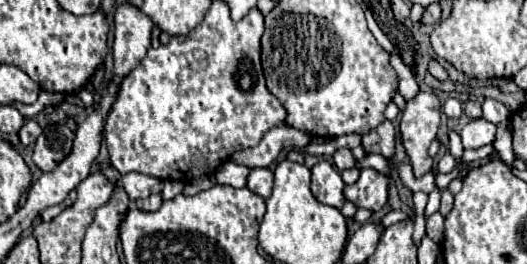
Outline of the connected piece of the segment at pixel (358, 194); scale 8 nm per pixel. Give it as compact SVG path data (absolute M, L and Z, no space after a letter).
M361 169L359 179L353 185L347 185L343 189L343 195L357 207L381 211L381 207L387 203L387 191L389 191L389 177L385 177L375 169Z

